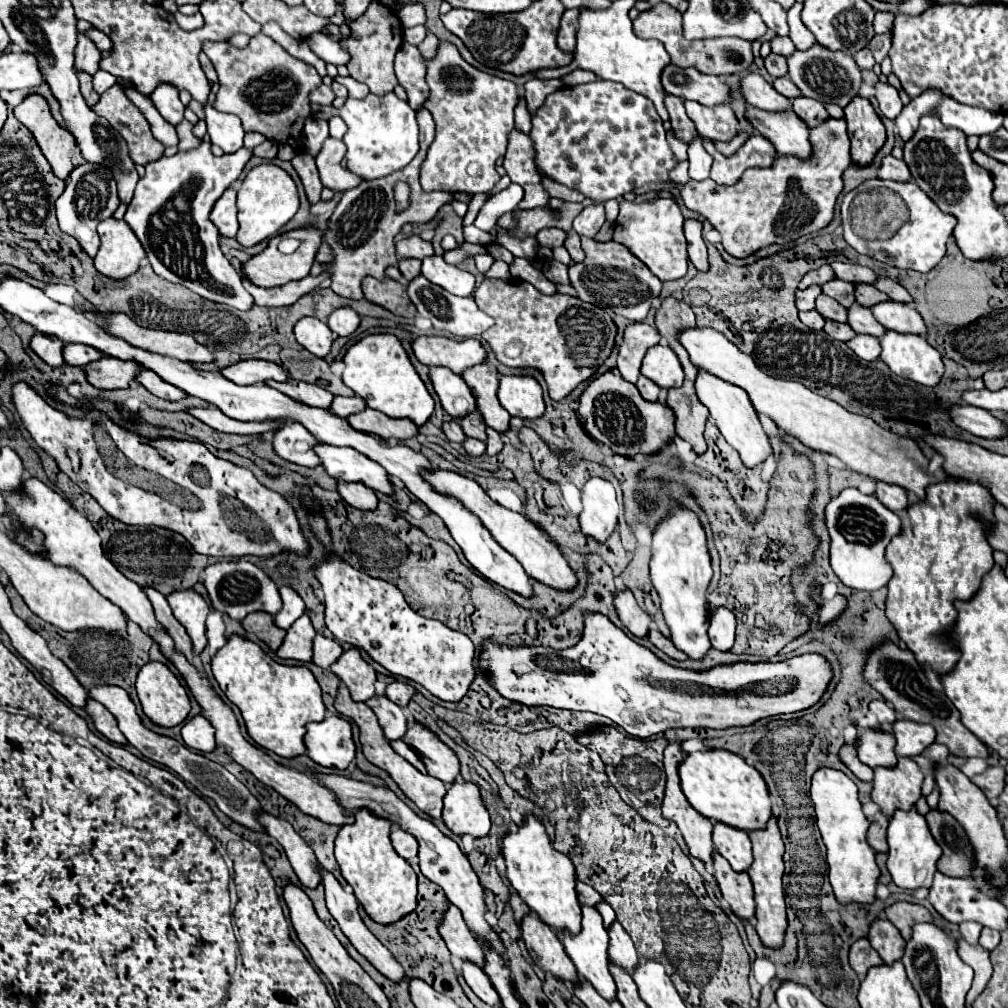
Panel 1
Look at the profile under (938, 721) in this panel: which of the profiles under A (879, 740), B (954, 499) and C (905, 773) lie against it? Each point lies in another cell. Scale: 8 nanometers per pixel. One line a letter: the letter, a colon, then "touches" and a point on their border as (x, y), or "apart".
A: apart
B: touches (915, 657)
C: apart

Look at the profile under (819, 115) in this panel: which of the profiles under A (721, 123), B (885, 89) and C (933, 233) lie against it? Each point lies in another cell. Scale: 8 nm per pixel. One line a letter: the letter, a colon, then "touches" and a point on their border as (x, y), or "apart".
A: apart
B: apart
C: apart

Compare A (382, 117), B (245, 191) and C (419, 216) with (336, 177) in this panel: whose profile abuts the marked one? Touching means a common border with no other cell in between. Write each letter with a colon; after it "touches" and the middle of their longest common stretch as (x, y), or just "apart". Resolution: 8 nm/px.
A: touches (355, 173)
B: apart
C: touches (353, 187)

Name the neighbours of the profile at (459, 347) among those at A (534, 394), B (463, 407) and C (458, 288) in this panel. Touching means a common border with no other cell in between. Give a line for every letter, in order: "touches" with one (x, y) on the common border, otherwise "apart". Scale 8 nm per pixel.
A: apart
B: touches (447, 368)
C: apart

